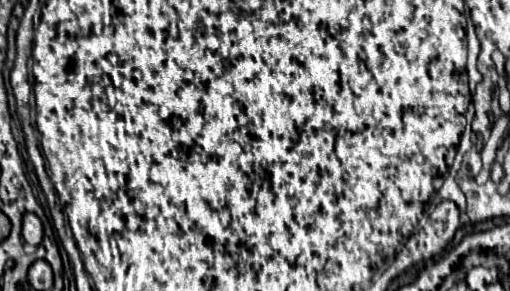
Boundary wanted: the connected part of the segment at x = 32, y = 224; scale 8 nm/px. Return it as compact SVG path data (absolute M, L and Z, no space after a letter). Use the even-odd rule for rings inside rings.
M25 213L21 221L21 237L29 245L39 245L43 239L43 225L35 213Z

